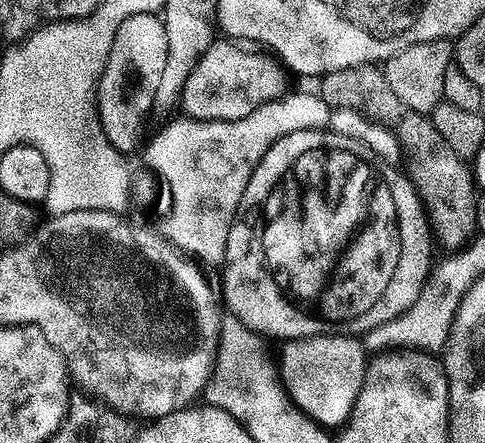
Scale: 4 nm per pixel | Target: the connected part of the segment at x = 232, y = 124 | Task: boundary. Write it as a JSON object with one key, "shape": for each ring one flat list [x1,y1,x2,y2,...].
{"shape":[[316,91,293,92,272,100,238,120,196,120,184,114,161,128,145,148,145,160,171,194,171,206,164,213,163,234,202,265,224,265,227,234,237,213,243,190,251,182,255,166,279,138,295,130,325,128,330,107]]}

